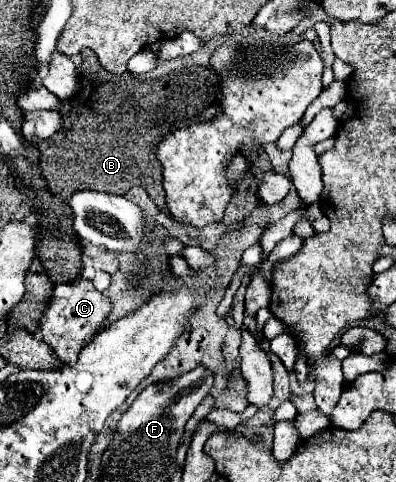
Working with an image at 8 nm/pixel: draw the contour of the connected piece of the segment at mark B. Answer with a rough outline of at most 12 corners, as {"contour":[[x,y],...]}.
{"contour":[[83,51],[63,125],[37,139],[45,193],[143,187],[155,143],[211,119],[197,73],[142,83]]}

